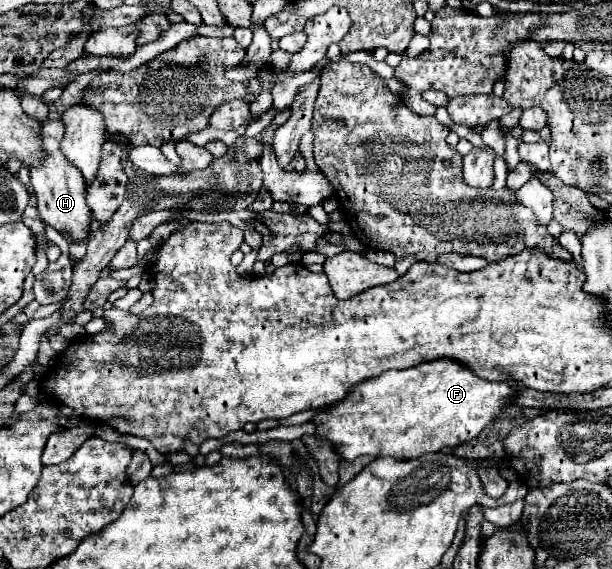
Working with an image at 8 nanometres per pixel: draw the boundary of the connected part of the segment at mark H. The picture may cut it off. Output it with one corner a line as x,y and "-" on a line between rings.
46,120
42,130
42,146
46,152
46,160
40,164
40,168
32,168
30,182
36,192
36,210
40,218
56,228
58,232
68,232
76,244
84,242
84,238
90,234
92,214
86,204
86,182
80,176
80,170
76,170
60,152
60,142
64,136
64,122
62,120

